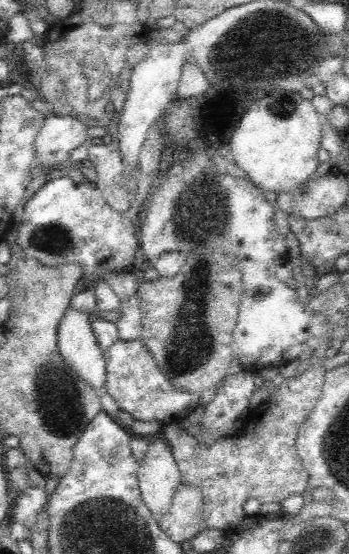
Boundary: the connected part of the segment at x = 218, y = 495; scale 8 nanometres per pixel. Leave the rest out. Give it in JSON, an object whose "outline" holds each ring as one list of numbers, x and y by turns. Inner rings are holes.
{"outline":[[313,364,303,374,286,378,280,386,271,387,270,396,260,404,255,412,249,414,244,424,236,430,236,434,218,437,214,444,206,448,196,445,195,437,180,427,178,422,162,425,160,434,168,441,172,449,181,474,181,482,195,484,202,489,203,517,208,528,227,532,235,527,245,517,244,504,250,498,256,498,260,503,282,502,292,494,303,494,309,481,309,474,300,461,295,440,298,438,300,425,308,418,308,414,315,408,321,396,326,372,322,365]]}

